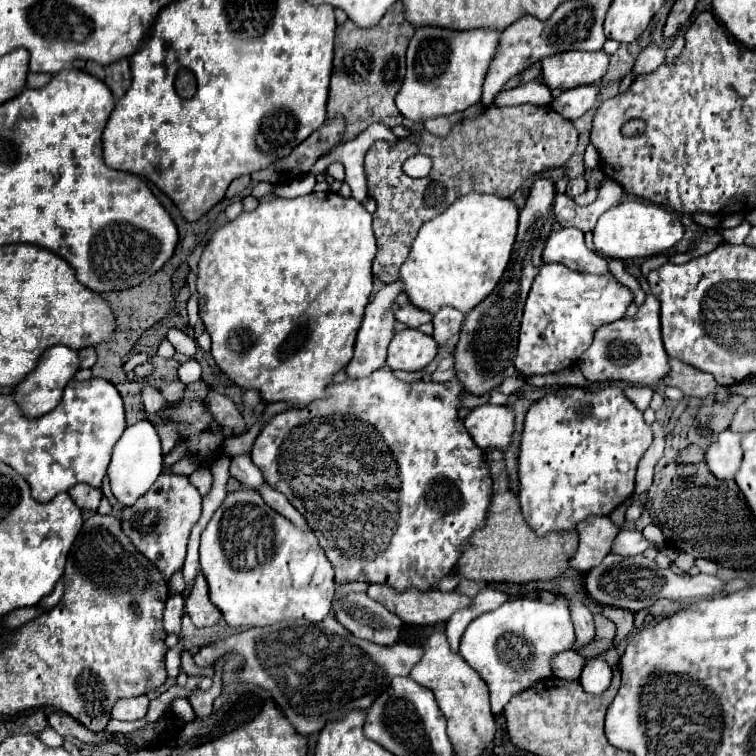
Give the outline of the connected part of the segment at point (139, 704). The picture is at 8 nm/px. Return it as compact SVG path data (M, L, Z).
M146 695L132 697L132 699L120 699L112 709L112 719L118 719L118 721L142 719L148 711L148 701L150 699Z

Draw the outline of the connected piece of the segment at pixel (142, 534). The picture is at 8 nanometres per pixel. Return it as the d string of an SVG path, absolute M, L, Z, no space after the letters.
M162 473L146 495L142 495L132 507L122 509L122 527L130 541L138 547L138 551L146 559L150 559L168 581L172 573L182 569L184 565L188 535L200 517L200 509L202 495L188 477L176 473Z

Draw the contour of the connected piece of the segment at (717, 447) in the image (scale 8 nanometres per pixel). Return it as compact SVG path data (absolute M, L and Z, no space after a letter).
M726 429L708 447L706 463L718 479L734 479L736 471L740 469L740 463L742 463L740 439L742 439L742 433L734 433Z

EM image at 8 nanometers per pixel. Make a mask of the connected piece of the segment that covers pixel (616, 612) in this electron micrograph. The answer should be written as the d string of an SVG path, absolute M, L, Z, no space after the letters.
M604 607L604 617L616 623L618 632L614 638L614 646L617 646L624 637L628 637L634 631L634 613L624 611L624 609L614 609L614 607Z

